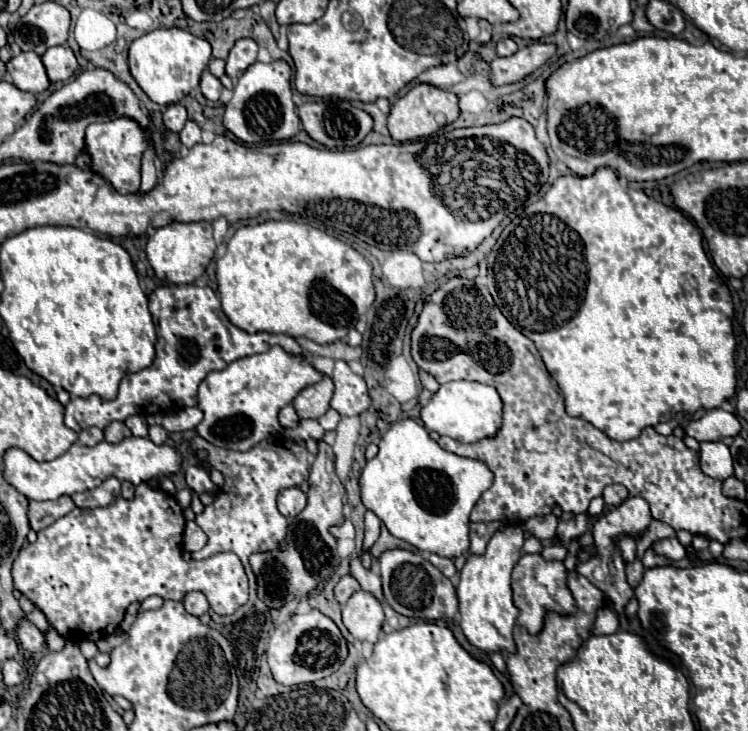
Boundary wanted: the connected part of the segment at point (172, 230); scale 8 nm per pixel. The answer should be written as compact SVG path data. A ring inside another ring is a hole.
M172 222L154 232L154 236L148 240L146 256L150 266L154 268L154 274L158 280L168 284L192 284L198 280L210 260L214 258L216 242L212 238L212 226L208 222Z

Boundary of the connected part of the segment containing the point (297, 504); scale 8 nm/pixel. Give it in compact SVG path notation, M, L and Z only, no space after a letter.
M286 488L278 496L278 510L288 520L296 518L306 506L306 494L300 488Z

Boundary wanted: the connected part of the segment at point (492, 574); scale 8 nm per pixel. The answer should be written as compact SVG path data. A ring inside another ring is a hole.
M508 526L498 530L482 556L468 556L464 568L460 570L460 584L456 588L458 604L460 604L460 628L468 642L478 650L492 654L492 652L514 652L516 644L512 638L512 628L518 616L518 608L512 602L512 588L510 588L510 574L520 560L524 544L524 530L520 526Z

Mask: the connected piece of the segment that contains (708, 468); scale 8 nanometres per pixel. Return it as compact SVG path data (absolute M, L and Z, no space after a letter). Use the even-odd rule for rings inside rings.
M702 442L700 444L700 468L706 476L724 480L732 476L732 456L724 442Z

